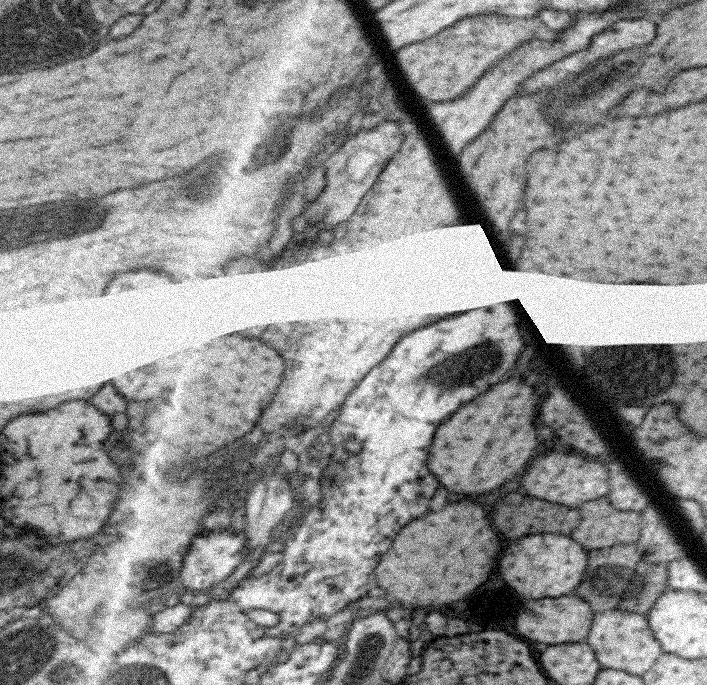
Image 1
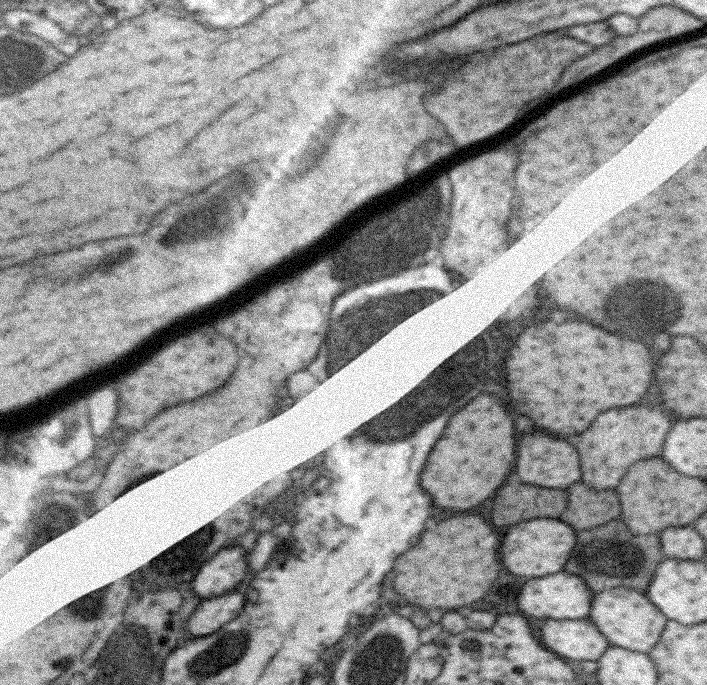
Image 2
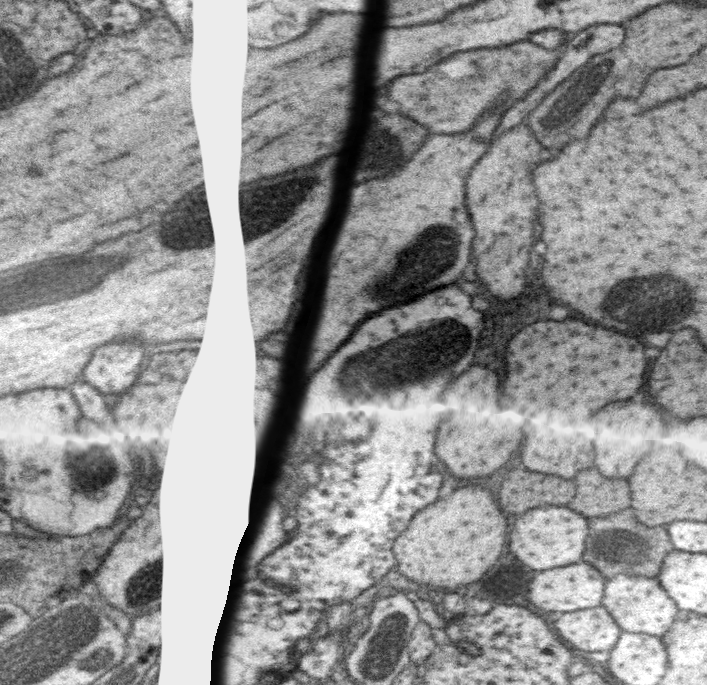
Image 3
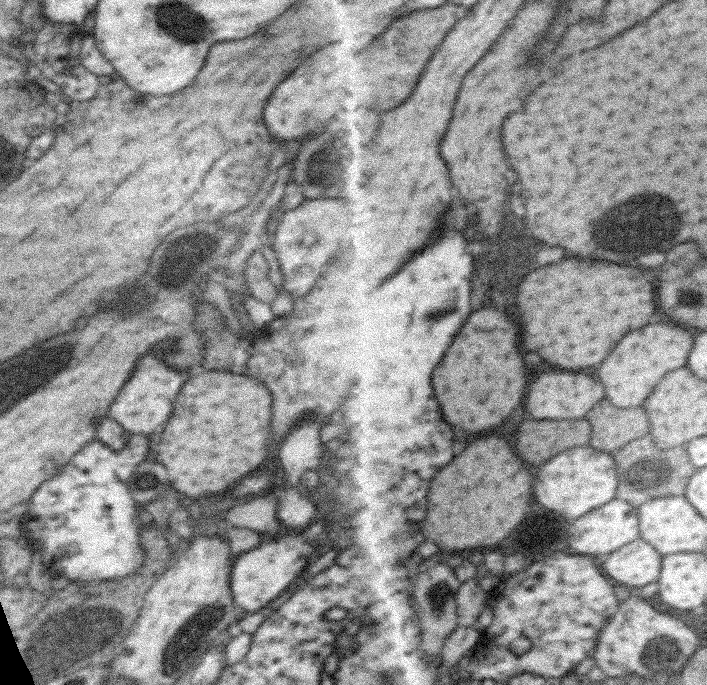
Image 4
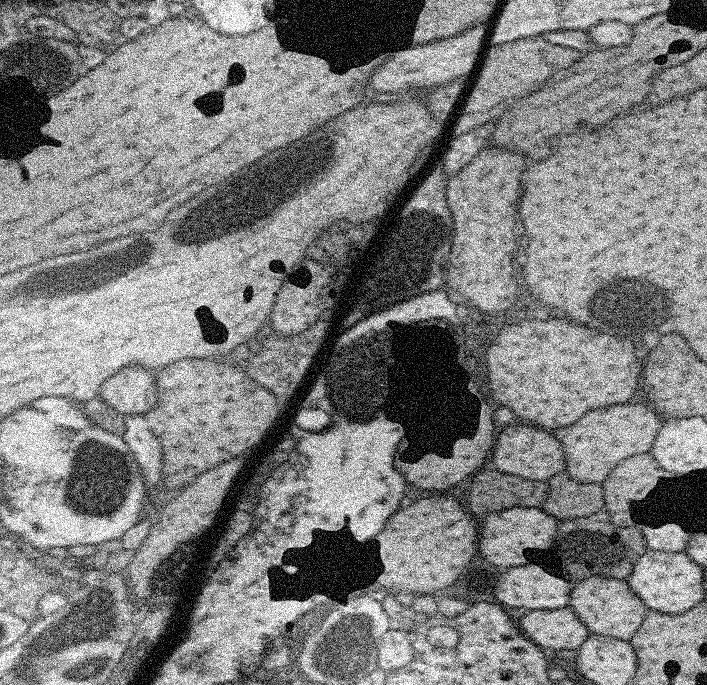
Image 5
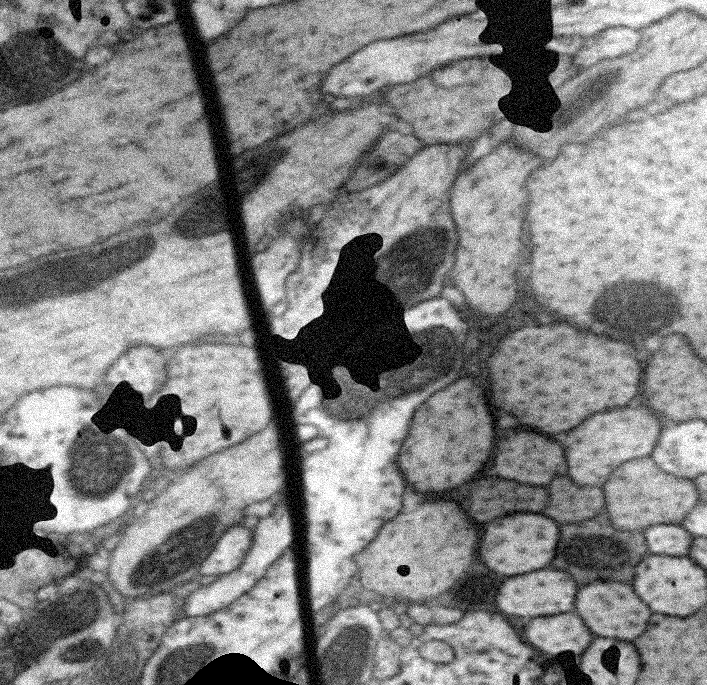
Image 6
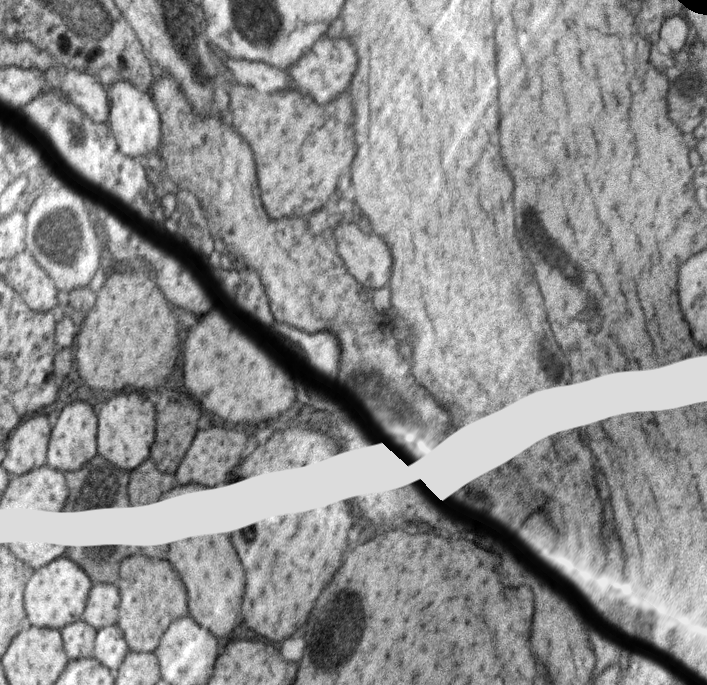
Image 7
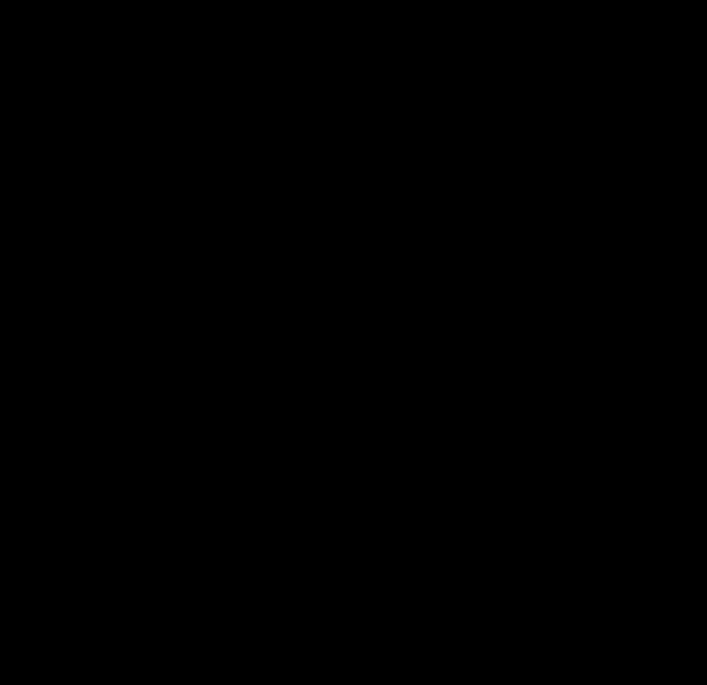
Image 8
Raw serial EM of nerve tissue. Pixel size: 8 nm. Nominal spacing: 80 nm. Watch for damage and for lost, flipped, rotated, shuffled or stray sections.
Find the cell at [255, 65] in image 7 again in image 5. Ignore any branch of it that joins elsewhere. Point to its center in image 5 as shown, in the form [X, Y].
[139, 437]

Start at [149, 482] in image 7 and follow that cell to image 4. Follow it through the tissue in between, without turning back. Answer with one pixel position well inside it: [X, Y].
[613, 429]

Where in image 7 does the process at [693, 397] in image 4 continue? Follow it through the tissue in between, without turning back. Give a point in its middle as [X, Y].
[140, 621]

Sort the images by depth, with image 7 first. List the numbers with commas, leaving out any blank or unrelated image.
7, 2, 5, 6, 3, 1, 4

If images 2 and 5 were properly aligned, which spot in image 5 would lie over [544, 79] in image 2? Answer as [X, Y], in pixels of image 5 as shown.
[529, 78]

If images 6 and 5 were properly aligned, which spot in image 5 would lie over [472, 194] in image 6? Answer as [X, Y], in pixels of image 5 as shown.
[468, 182]

